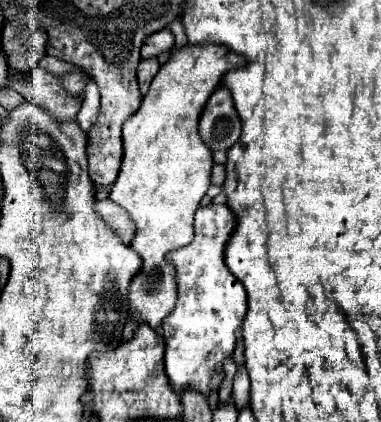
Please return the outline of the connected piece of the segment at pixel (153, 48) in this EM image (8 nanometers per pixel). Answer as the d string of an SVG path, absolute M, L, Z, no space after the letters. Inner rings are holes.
M162 28L160 32L154 32L152 36L148 36L148 40L144 40L142 58L152 58L152 56L158 56L160 52L168 52L172 48L174 48L174 34L168 28Z

